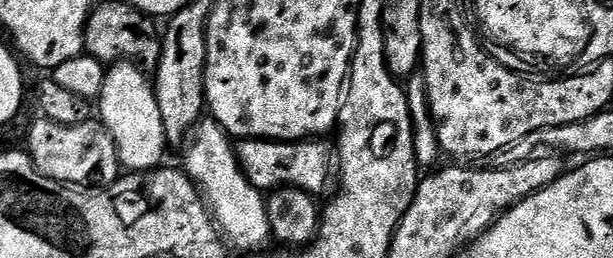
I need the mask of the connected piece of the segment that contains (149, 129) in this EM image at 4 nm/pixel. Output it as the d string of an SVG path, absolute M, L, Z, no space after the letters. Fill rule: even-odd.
M131 62L112 63L105 71L103 92L99 99L99 121L107 128L111 140L115 140L117 158L129 172L148 172L162 165L167 151L163 116L159 112L153 84L142 67Z

